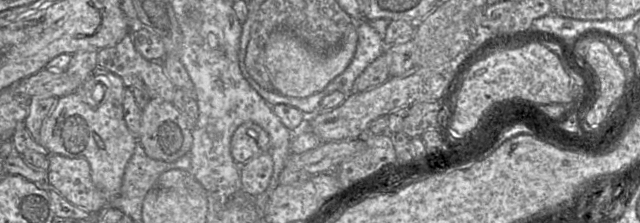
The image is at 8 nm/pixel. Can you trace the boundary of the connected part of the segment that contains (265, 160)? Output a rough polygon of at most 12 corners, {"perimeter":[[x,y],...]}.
{"perimeter":[[268,152],[240,166],[243,191],[262,193],[273,173]]}

